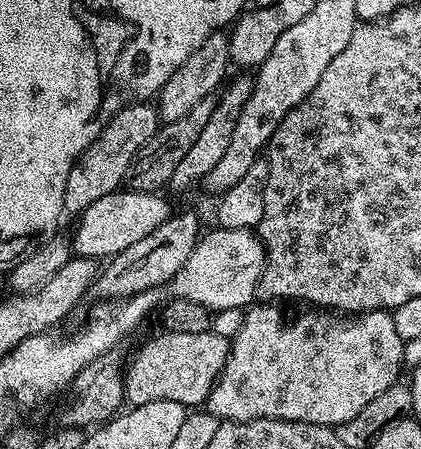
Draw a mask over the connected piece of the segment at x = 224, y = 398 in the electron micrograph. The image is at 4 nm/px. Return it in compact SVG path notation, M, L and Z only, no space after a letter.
M256 303L245 312L242 327L230 339L228 358L220 372L220 378L214 383L206 402L207 412L213 413L221 421L253 421L254 419L282 419L283 421L297 421L298 423L314 423L315 425L327 425L335 427L346 423L346 419L354 419L374 395L386 391L386 387L397 384L400 369L405 368L404 364L404 340L398 335L398 330L394 328L394 319L391 312L383 309L376 309L372 313L362 313L349 316L348 321L339 321L339 316L325 315L320 311L308 311L305 317L296 317L293 321L284 321L282 314L276 310L277 306L272 303Z

